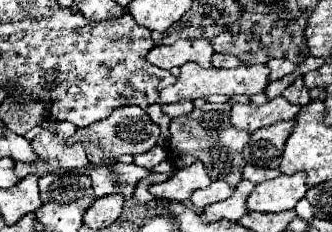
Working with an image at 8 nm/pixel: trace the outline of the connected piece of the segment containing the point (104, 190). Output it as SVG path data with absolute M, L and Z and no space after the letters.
M113 163L113 165L95 167L91 171L93 193L97 197L105 197L105 195L111 195L111 193L121 193L125 199L131 199L137 181L141 181L147 175L149 175L149 169L139 167L135 163L131 163L131 165Z

